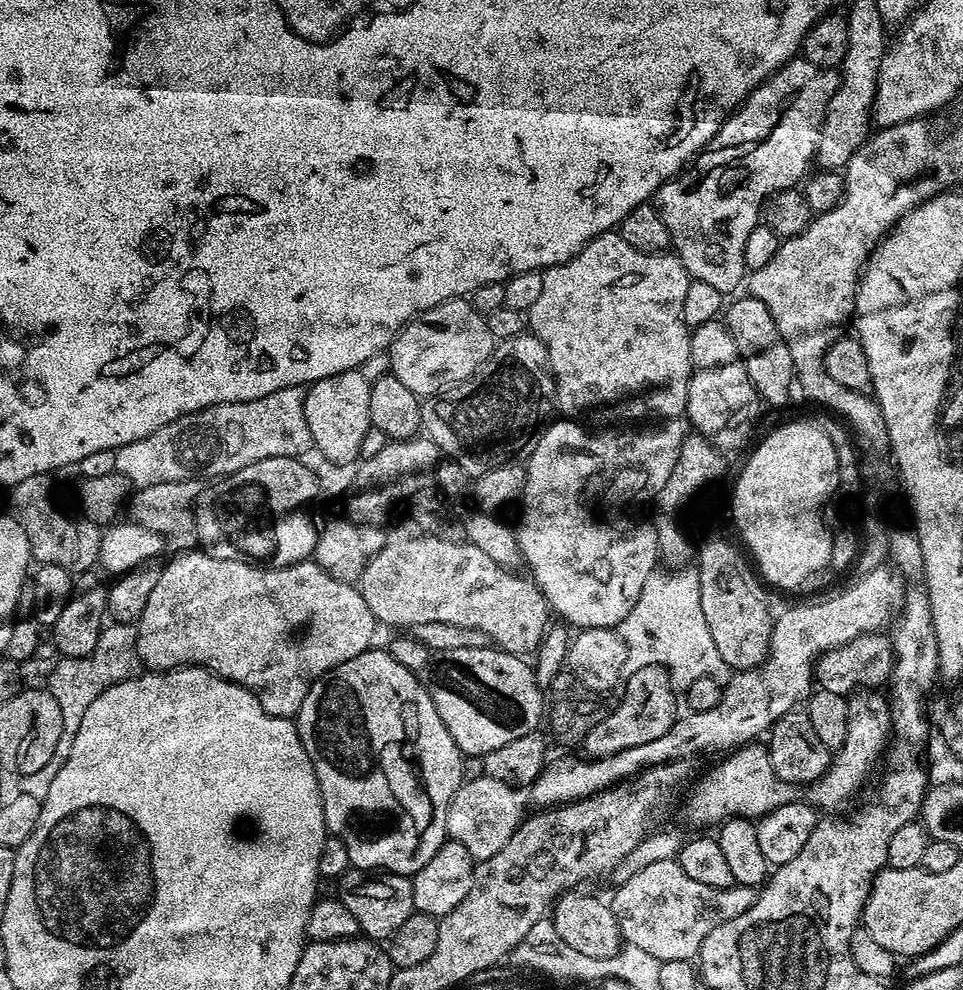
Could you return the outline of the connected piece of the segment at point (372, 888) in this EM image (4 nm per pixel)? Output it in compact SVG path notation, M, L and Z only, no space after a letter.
M349 870L339 877L339 884L338 899L350 914L354 914L361 933L369 940L387 941L394 930L398 930L398 926L402 926L402 922L416 911L411 879L399 876L397 872Z

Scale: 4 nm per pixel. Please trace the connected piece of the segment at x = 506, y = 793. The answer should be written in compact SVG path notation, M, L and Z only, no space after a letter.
M489 776L464 780L454 794L446 814L447 839L458 842L470 850L473 861L494 858L506 842L510 842L510 834L520 825L520 800L517 789L506 786L506 782L498 782Z

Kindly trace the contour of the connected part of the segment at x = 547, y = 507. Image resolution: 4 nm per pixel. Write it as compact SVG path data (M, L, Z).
M560 418L548 425L542 434L538 446L526 460L524 473L524 490L518 501L520 517L514 523L516 544L520 548L523 563L528 564L531 579L540 593L548 600L549 609L561 616L565 625L573 629L581 628L611 628L615 629L634 610L634 602L638 602L638 594L642 594L642 586L646 586L646 578L650 578L658 565L658 549L656 547L656 529L651 523L640 524L639 508L643 504L652 504L657 494L666 486L666 478L670 478L670 470L674 470L674 462L678 462L678 450L682 450L682 442L686 435L686 428L680 422L664 422L661 428L652 428L649 432L600 432L595 436L572 418Z

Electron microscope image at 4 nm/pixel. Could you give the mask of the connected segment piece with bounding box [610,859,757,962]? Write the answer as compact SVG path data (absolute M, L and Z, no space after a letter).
M679 859L653 862L646 870L638 870L634 878L619 884L615 891L610 907L620 923L621 937L631 947L646 950L646 954L662 962L695 961L706 934L710 934L714 926L722 926L722 922L742 914L757 898L753 889L737 883L731 888L705 886L682 870Z

